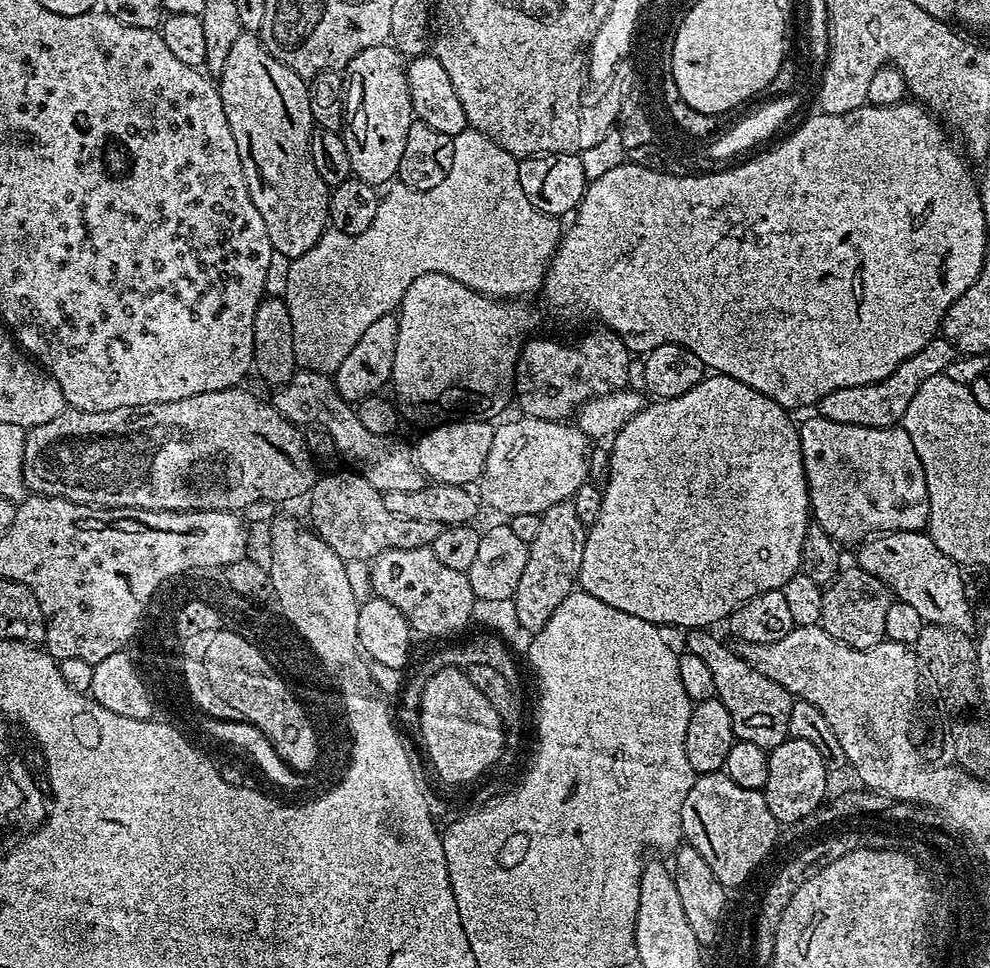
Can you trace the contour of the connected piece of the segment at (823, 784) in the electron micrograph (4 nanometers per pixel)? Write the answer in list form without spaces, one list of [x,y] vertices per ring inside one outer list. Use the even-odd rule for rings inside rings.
[[[806,738],[786,739],[769,751],[768,765],[770,774],[762,791],[781,825],[799,825],[802,818],[814,814],[814,810],[818,810],[821,804],[825,803],[829,795],[827,792],[830,765],[825,760],[822,750],[814,746],[814,742],[806,742]]]

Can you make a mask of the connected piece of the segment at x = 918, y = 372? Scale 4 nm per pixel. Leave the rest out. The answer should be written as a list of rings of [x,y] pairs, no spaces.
[[[935,336],[928,341],[923,350],[901,362],[884,379],[854,387],[835,388],[834,391],[827,392],[817,401],[817,413],[827,420],[846,425],[893,427],[903,419],[909,408],[910,399],[917,393],[918,386],[928,377],[941,375],[957,354],[956,348],[947,339]]]

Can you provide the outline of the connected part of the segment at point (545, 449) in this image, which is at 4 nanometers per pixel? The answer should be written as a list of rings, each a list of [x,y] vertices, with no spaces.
[[[519,419],[496,428],[482,477],[483,503],[485,500],[508,518],[518,514],[536,516],[550,506],[571,501],[588,476],[590,444],[579,428],[558,420]]]

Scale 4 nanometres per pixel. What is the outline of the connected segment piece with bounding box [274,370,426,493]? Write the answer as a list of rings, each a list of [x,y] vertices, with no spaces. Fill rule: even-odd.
[[[300,370],[279,389],[274,399],[277,412],[291,420],[293,425],[312,424],[317,420],[319,427],[330,434],[336,443],[337,453],[349,452],[354,459],[360,460],[363,469],[372,485],[381,492],[394,490],[418,490],[426,483],[426,476],[416,461],[413,449],[404,440],[392,436],[375,436],[362,426],[356,408],[336,392],[336,385],[327,375],[315,370]]]

